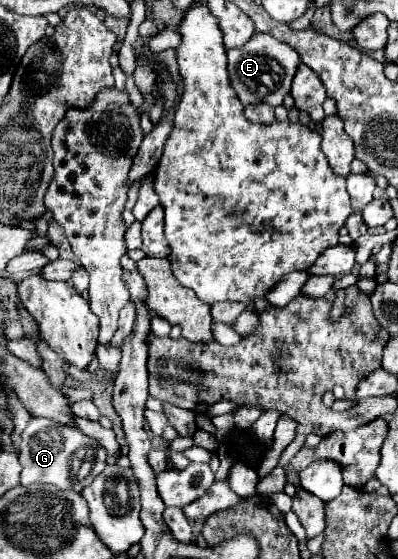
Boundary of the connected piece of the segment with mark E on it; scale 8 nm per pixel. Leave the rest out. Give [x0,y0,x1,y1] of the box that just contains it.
[227,33,301,107]

